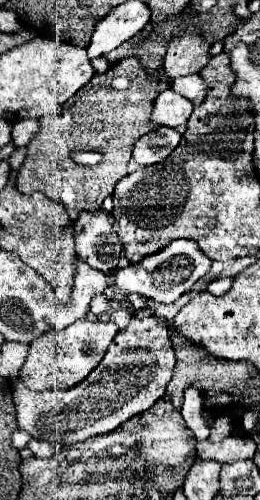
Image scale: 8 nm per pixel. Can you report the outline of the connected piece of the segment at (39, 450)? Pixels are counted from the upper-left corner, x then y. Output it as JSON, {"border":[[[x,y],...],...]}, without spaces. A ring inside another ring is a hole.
{"border":[[[31,438],[29,442],[29,450],[39,456],[39,458],[51,458],[57,450],[57,446],[53,446],[51,442],[45,442],[45,440],[37,440],[37,438]]]}

